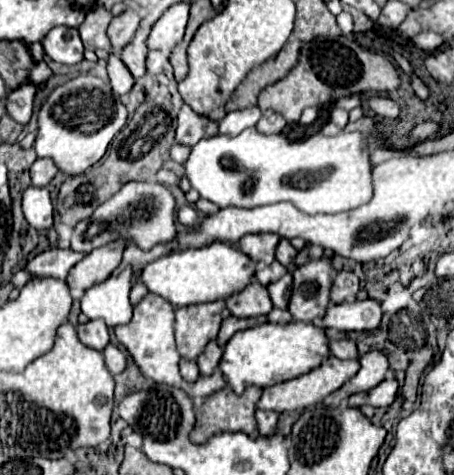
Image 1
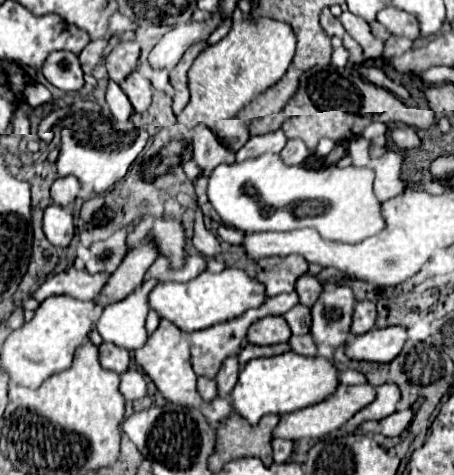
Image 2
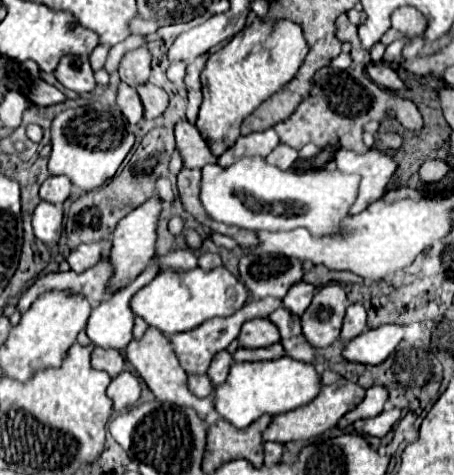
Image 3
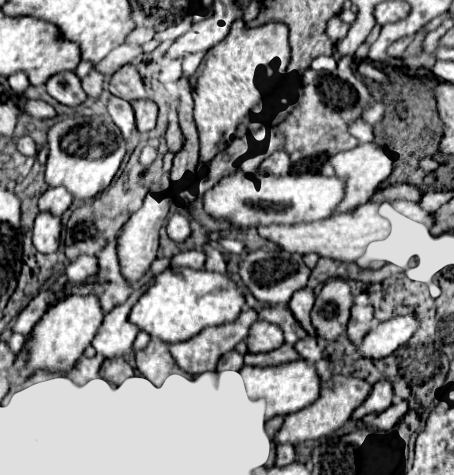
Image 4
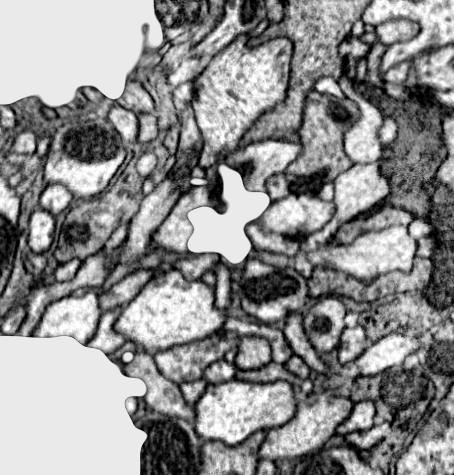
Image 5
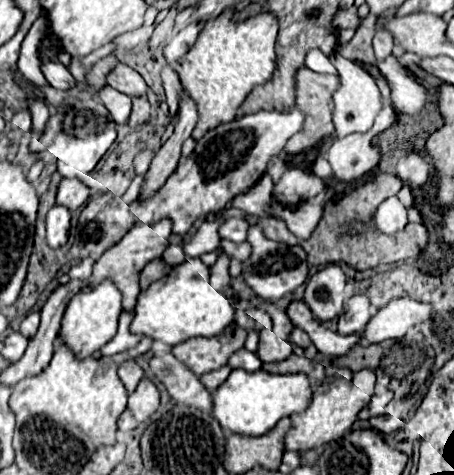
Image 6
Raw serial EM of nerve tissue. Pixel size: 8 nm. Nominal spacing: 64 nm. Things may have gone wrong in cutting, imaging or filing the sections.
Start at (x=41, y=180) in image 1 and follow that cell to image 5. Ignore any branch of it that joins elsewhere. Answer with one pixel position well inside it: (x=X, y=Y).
(x=56, y=199)

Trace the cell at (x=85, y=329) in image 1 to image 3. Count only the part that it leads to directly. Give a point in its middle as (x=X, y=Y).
(x=109, y=360)

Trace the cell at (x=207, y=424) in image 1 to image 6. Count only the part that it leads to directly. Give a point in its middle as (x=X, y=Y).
(x=243, y=453)

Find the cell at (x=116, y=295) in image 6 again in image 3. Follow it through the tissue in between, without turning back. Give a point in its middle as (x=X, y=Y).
(x=43, y=335)

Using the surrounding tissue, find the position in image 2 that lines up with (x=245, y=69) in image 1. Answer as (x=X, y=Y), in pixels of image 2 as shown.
(x=244, y=97)

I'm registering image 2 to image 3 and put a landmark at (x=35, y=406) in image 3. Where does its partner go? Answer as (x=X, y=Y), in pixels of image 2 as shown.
(x=47, y=405)

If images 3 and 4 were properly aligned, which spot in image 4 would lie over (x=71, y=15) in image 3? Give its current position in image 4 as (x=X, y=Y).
(x=57, y=27)

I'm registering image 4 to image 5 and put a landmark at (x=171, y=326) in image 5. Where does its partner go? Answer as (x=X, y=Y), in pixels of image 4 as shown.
(x=183, y=318)

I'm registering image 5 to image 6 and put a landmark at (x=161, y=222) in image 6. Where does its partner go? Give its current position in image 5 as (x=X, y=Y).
(x=166, y=246)

